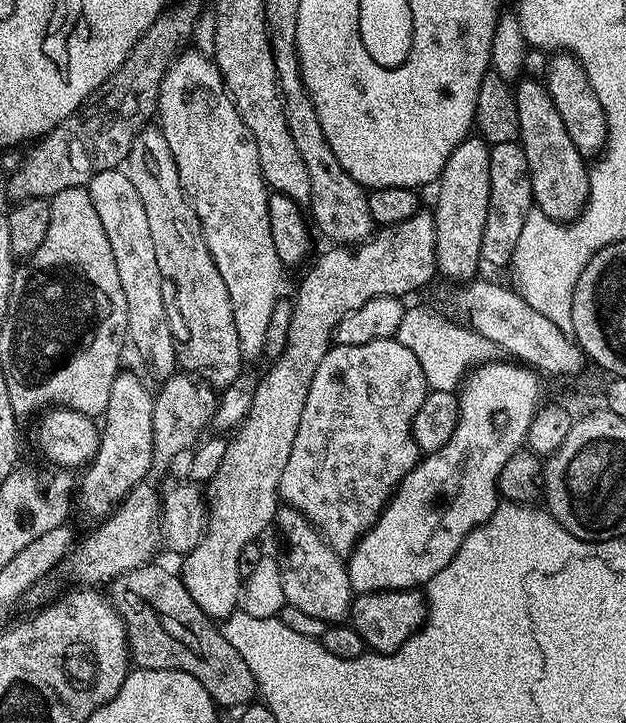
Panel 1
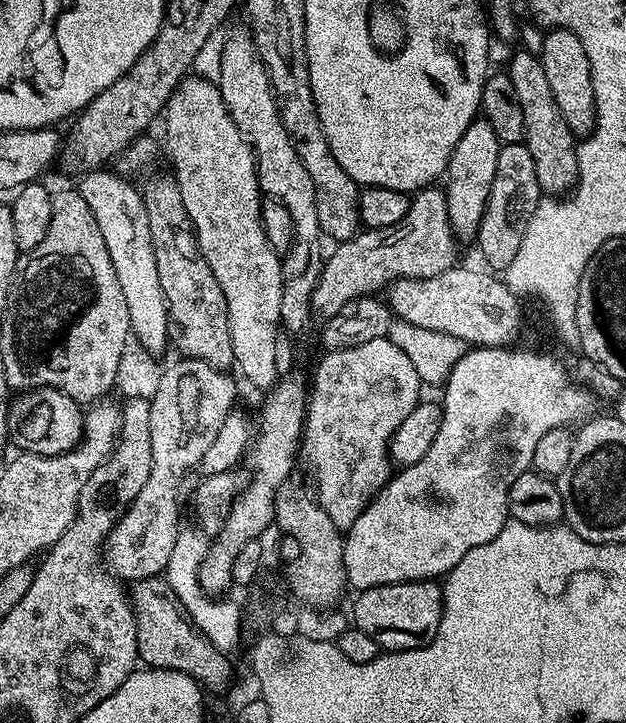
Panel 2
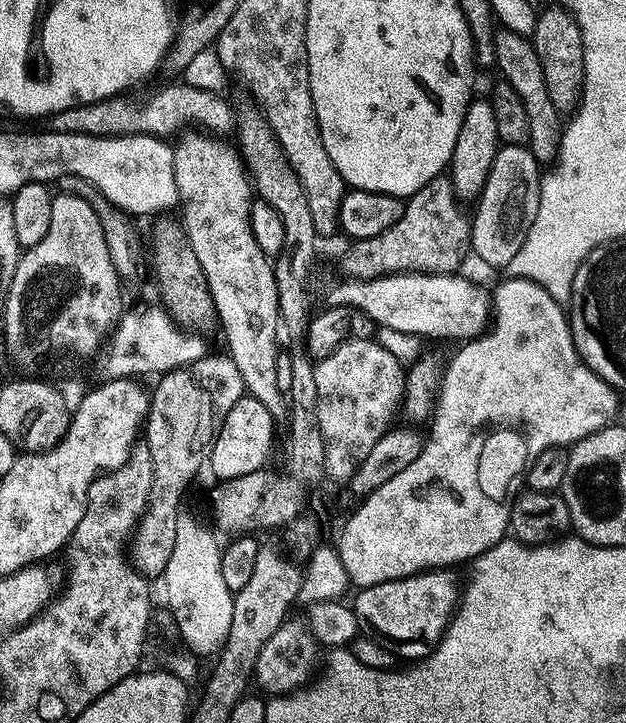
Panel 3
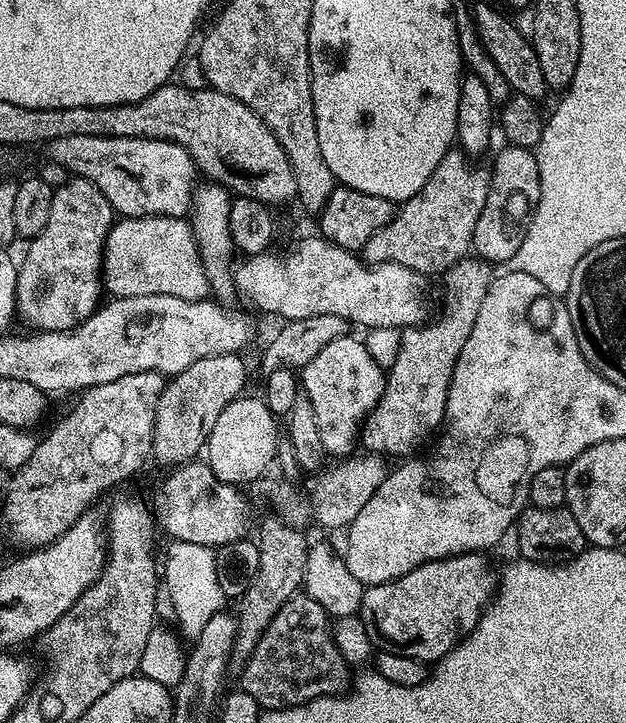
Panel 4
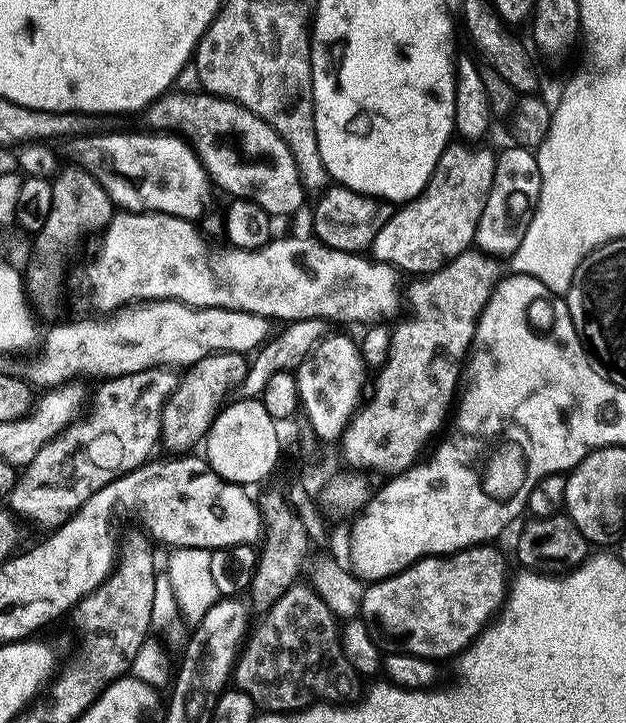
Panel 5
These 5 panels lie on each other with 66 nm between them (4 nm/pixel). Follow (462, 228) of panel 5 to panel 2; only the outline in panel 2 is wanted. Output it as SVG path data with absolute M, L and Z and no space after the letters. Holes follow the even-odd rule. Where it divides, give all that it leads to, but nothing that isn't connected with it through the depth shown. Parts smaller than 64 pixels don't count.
M436 186L421 188L411 197L408 213L406 218L402 218L402 222L379 230L357 231L356 235L350 239L339 241L333 247L336 249L332 253L327 253L324 268L314 286L312 311L317 317L327 318L338 314L342 310L342 306L346 306L362 296L383 293L398 280L434 278L434 274L442 274L457 263L456 247L458 247L458 241L456 235L452 233L443 191Z

